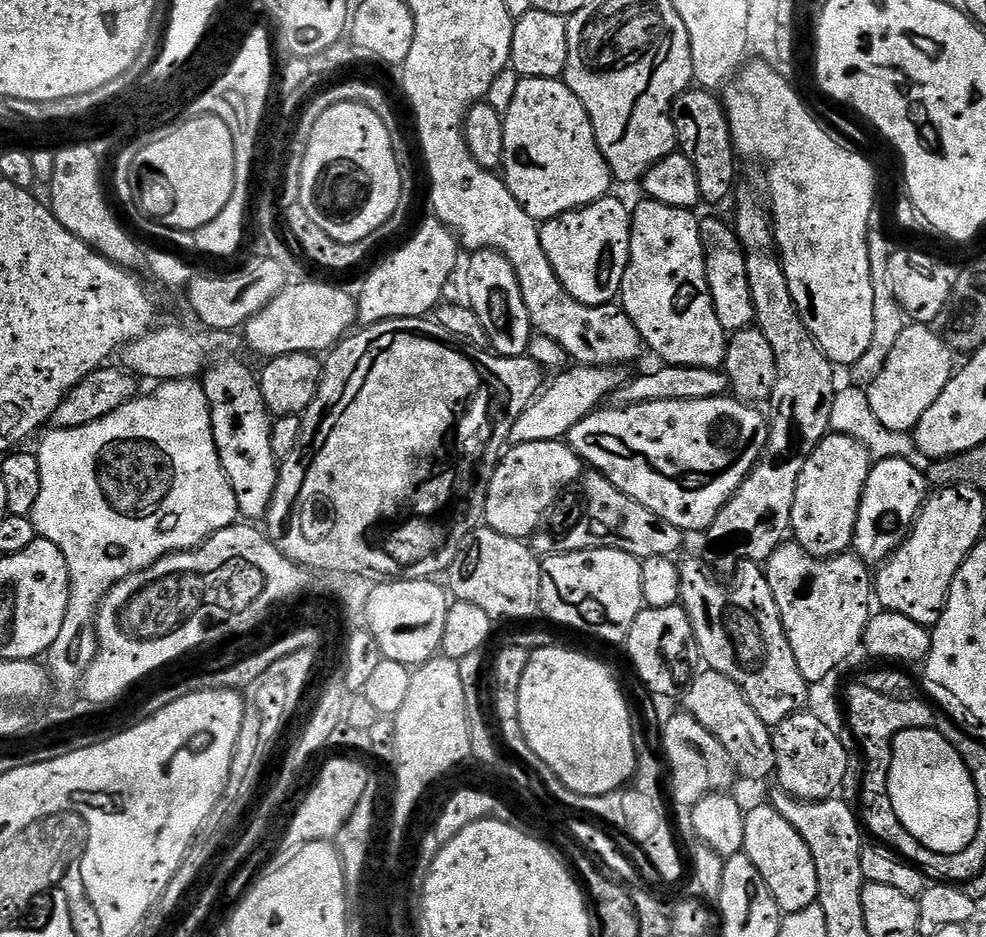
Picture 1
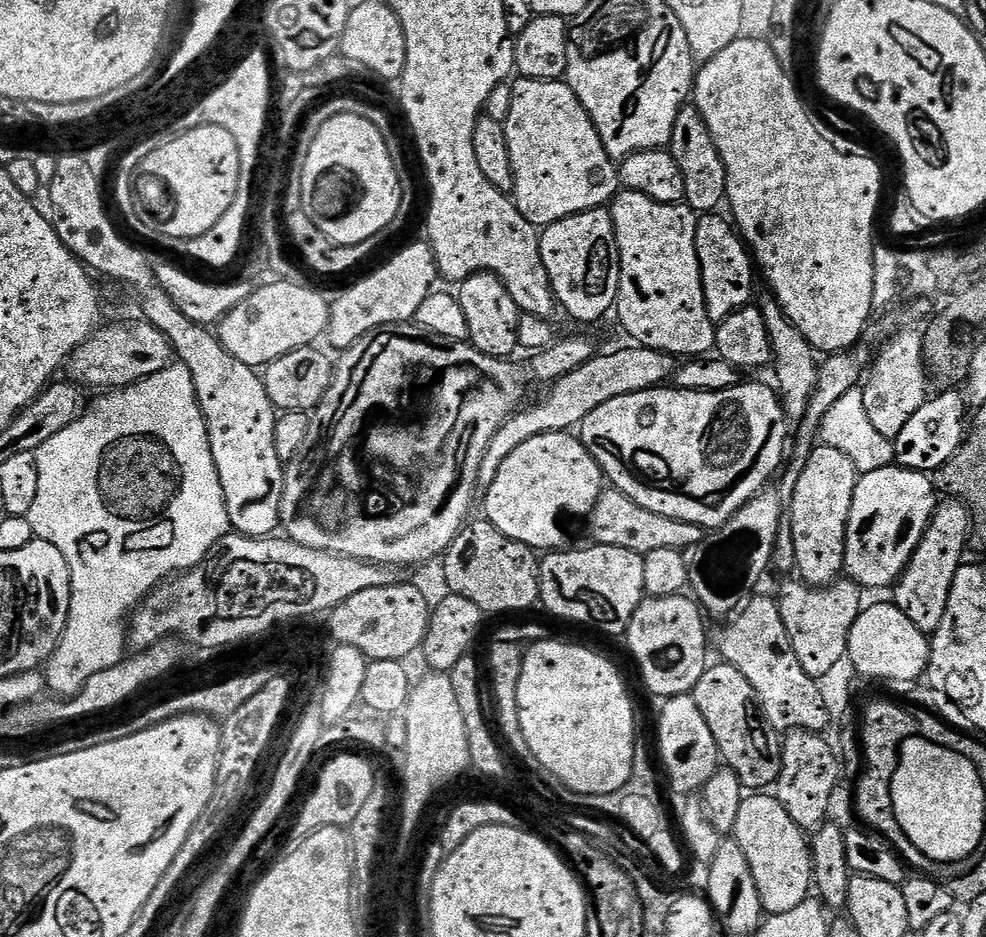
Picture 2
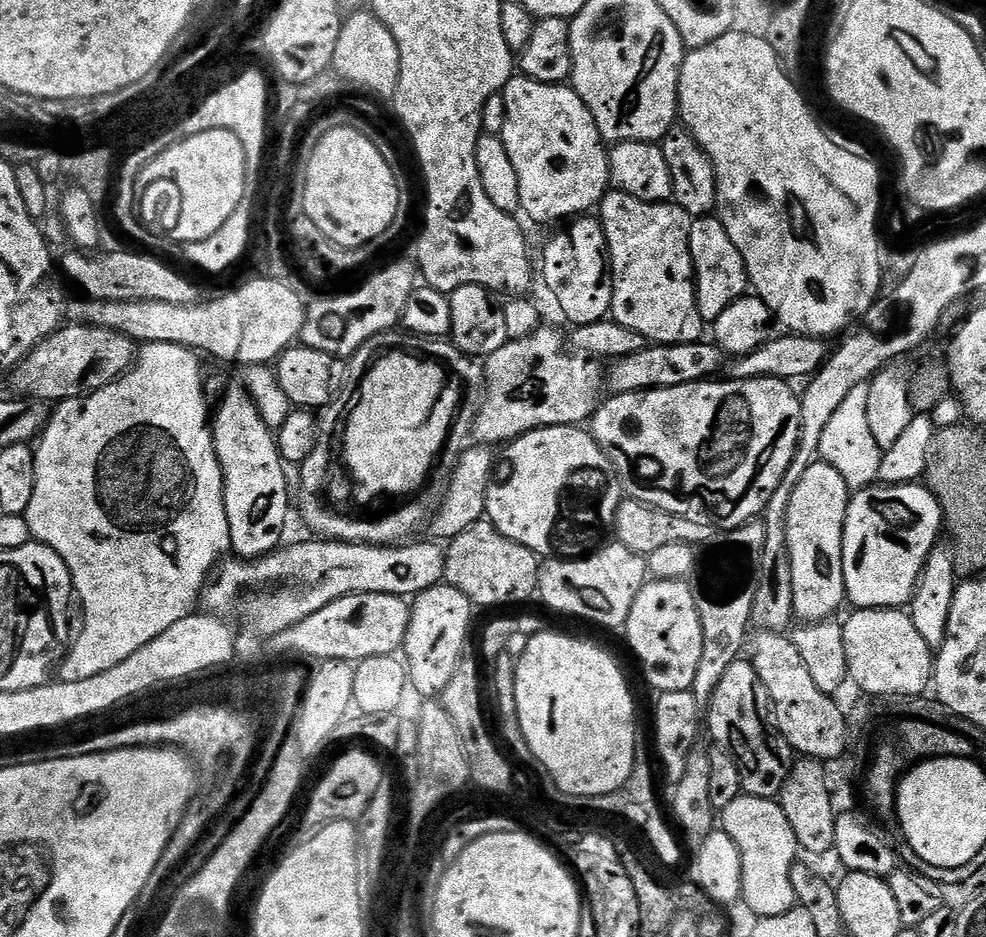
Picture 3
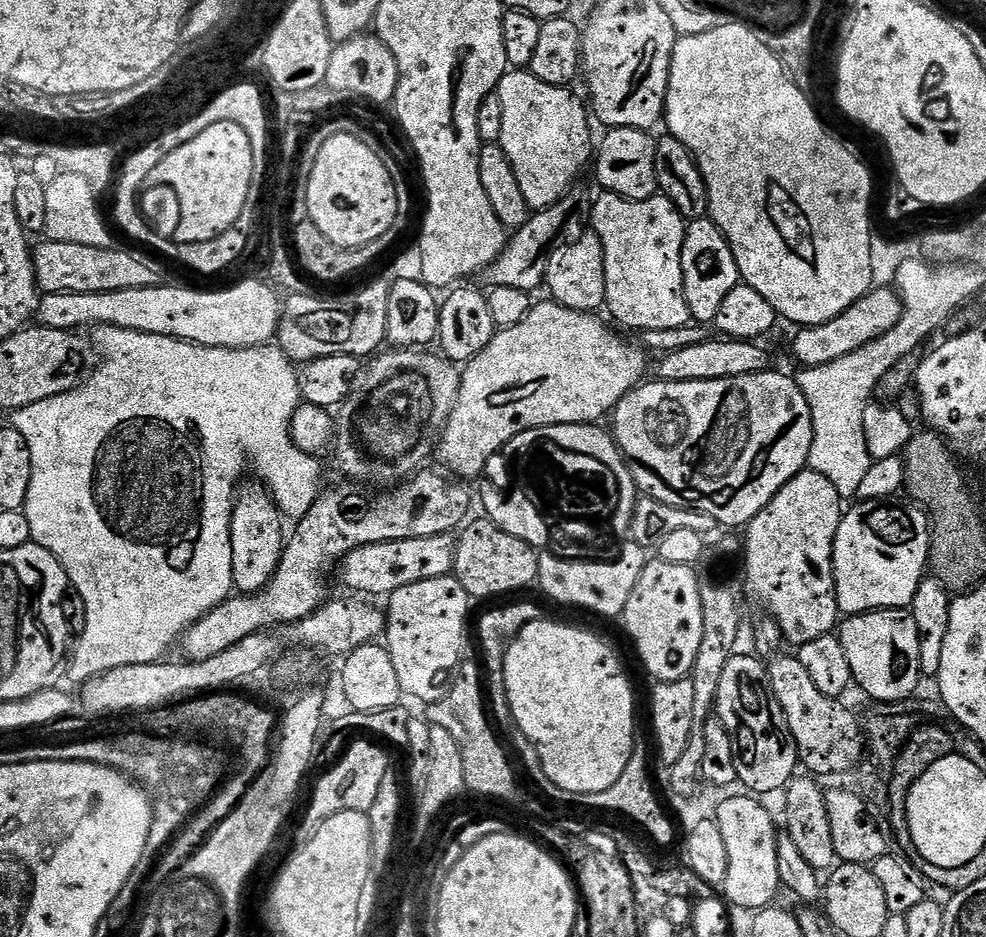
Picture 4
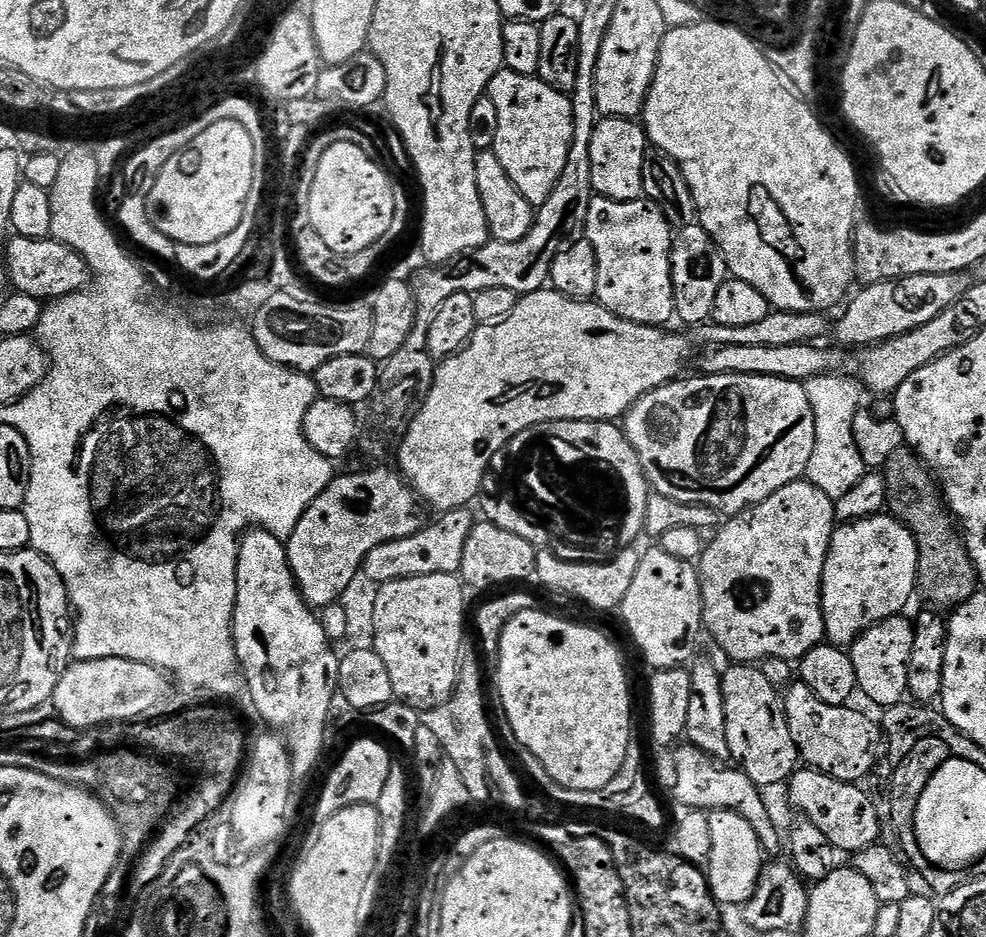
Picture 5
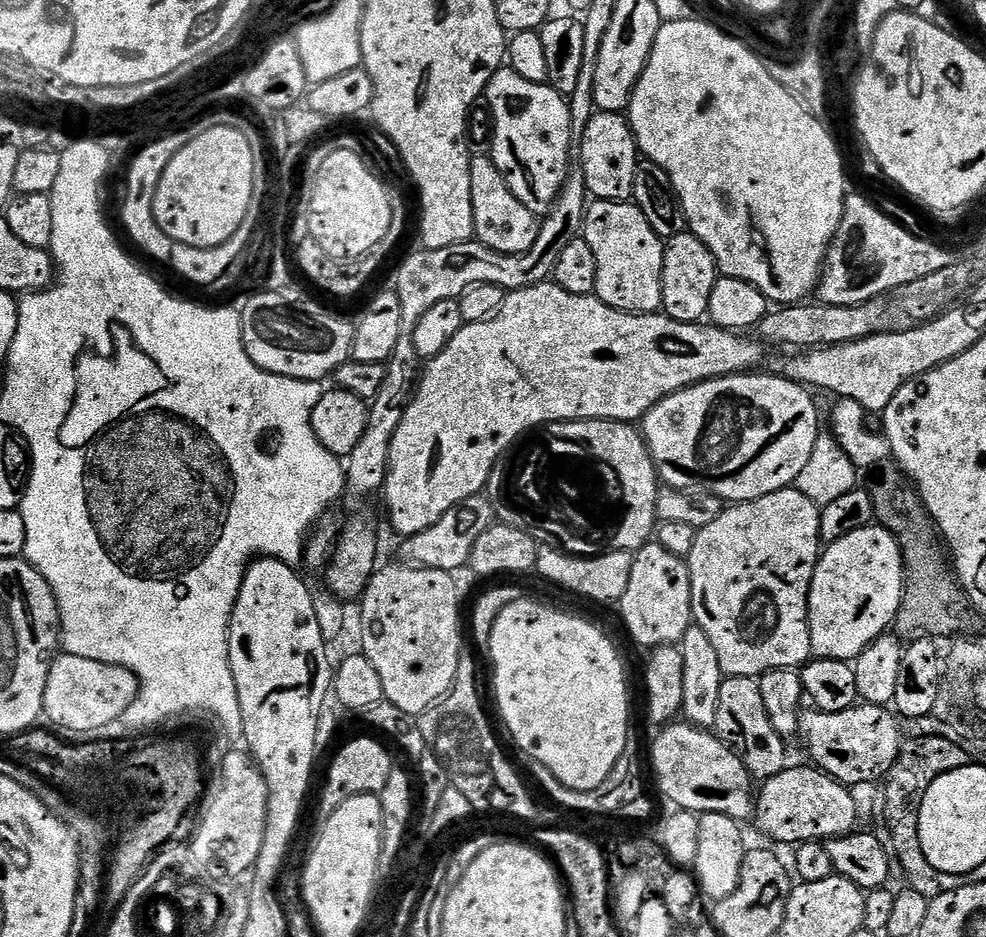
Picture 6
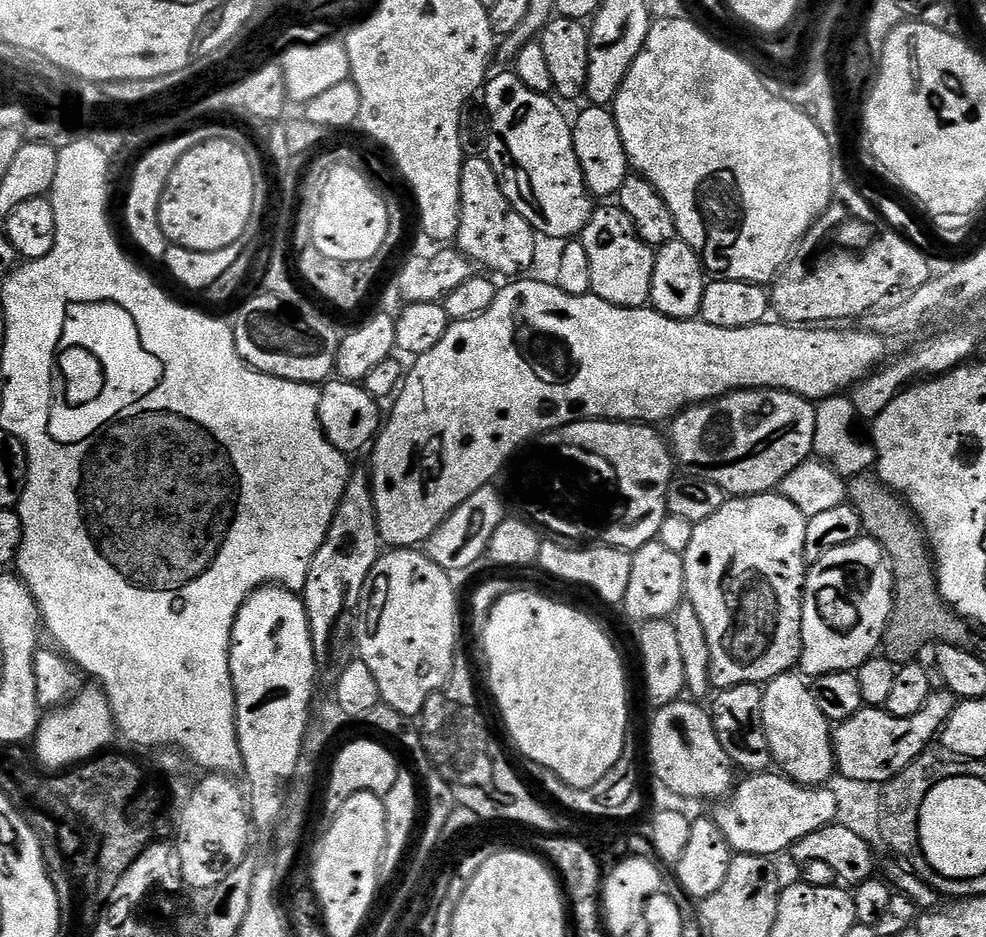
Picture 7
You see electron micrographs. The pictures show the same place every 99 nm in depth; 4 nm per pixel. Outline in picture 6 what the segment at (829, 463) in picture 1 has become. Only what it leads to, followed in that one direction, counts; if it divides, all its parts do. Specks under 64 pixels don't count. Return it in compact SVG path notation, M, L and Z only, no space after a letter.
M796 487L783 488L778 490L774 494L766 494L762 498L754 498L753 500L747 500L741 504L732 504L731 506L725 507L722 514L718 514L718 518L714 518L714 522L710 522L710 526L699 529L694 538L694 550L690 550L690 554L686 558L688 569L690 570L690 586L692 587L692 618L694 624L701 627L706 632L706 637L710 638L711 645L714 646L715 653L718 654L719 665L723 670L725 677L730 676L755 676L761 677L765 672L769 672L774 668L789 668L799 670L808 663L809 660L813 659L812 654L812 643L810 642L810 622L808 621L808 599L810 598L810 586L812 585L812 579L814 578L814 570L818 566L822 555L822 541L820 539L820 510L821 505L810 502L810 498L806 498L806 494L802 494Z

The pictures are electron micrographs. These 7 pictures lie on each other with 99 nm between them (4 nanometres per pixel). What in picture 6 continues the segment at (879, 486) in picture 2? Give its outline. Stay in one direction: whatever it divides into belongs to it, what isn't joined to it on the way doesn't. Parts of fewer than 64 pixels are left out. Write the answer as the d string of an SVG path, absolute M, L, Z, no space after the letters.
M873 526L854 530L823 549L808 599L813 657L855 661L893 627L904 597L904 556L894 534Z

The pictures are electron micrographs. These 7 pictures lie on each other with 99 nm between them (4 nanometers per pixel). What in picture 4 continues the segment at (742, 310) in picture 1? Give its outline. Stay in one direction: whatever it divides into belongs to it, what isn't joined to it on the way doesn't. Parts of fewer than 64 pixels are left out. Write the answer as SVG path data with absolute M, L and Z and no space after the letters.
M710 218L691 221L685 227L682 242L682 286L689 317L697 325L711 325L726 294L730 294L730 290L734 290L738 283L741 283L738 262L722 230L718 230Z

